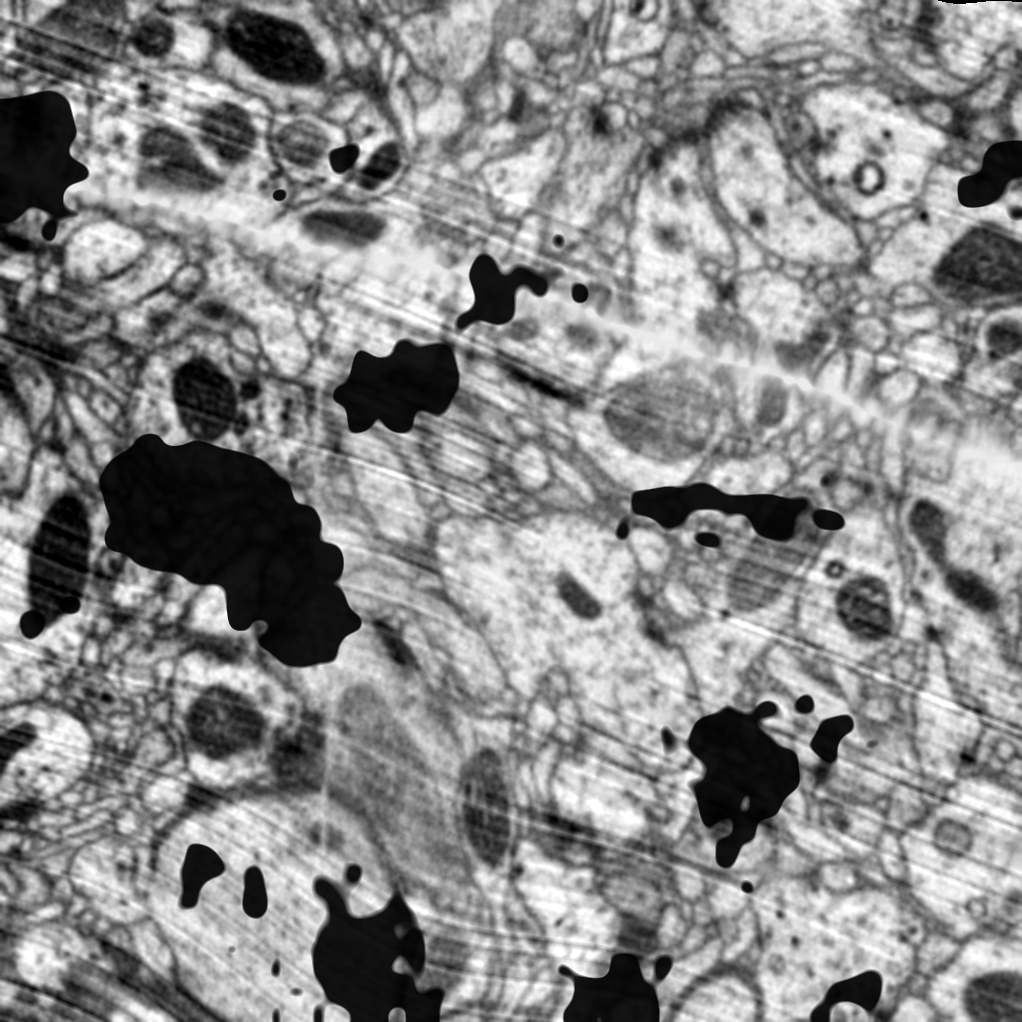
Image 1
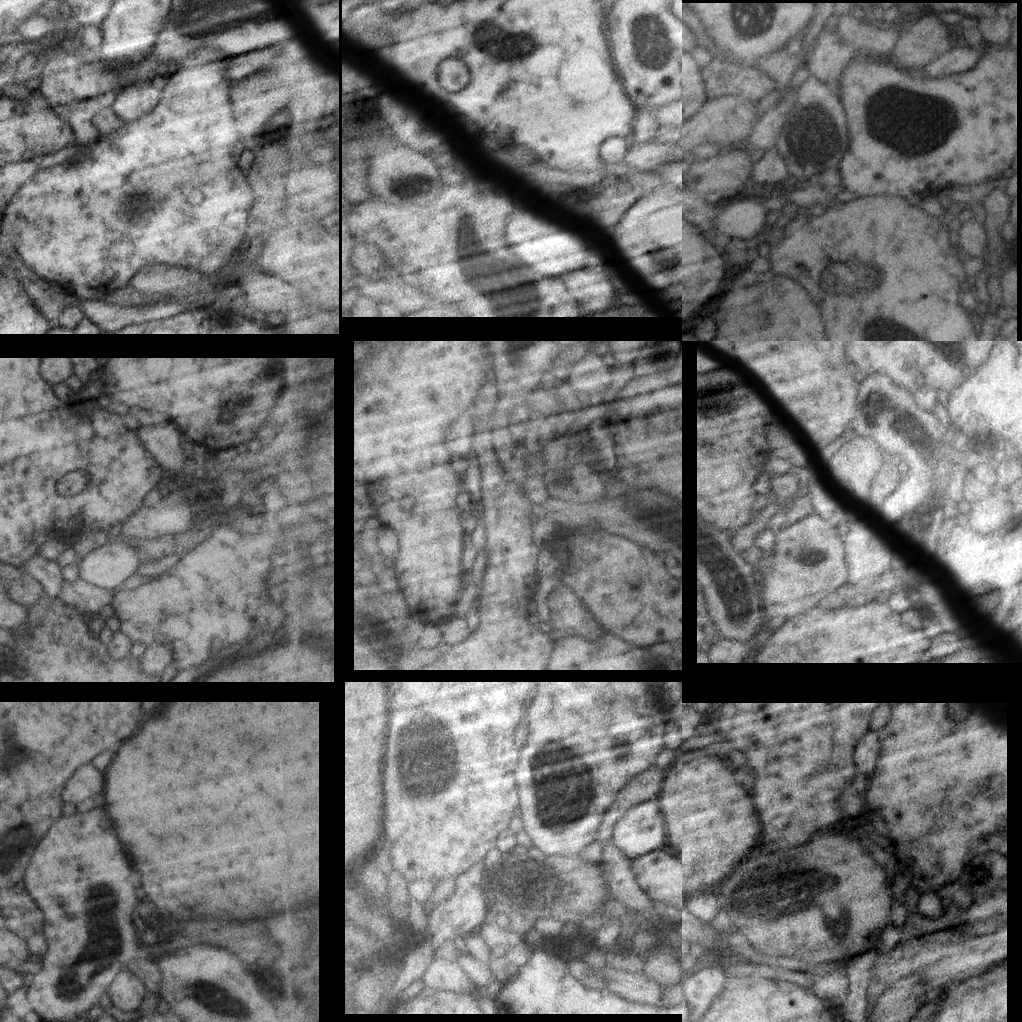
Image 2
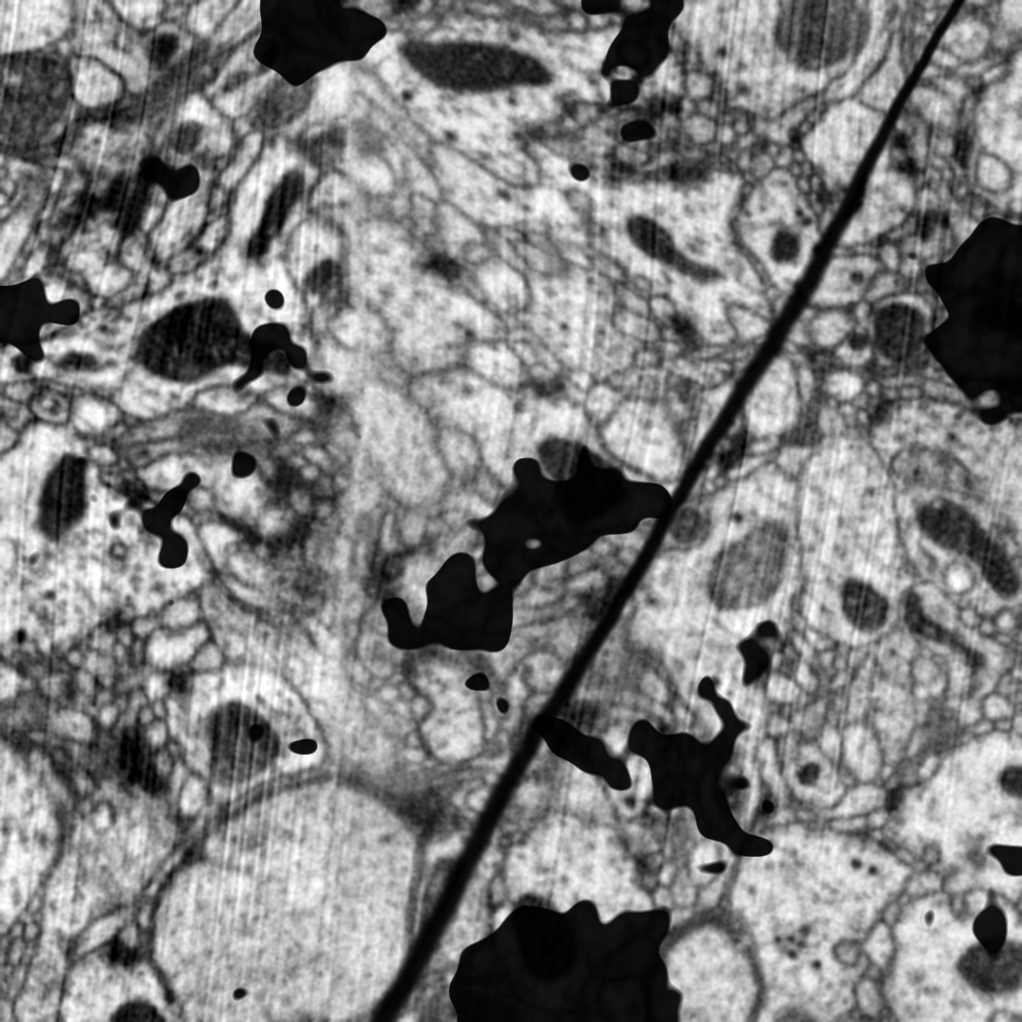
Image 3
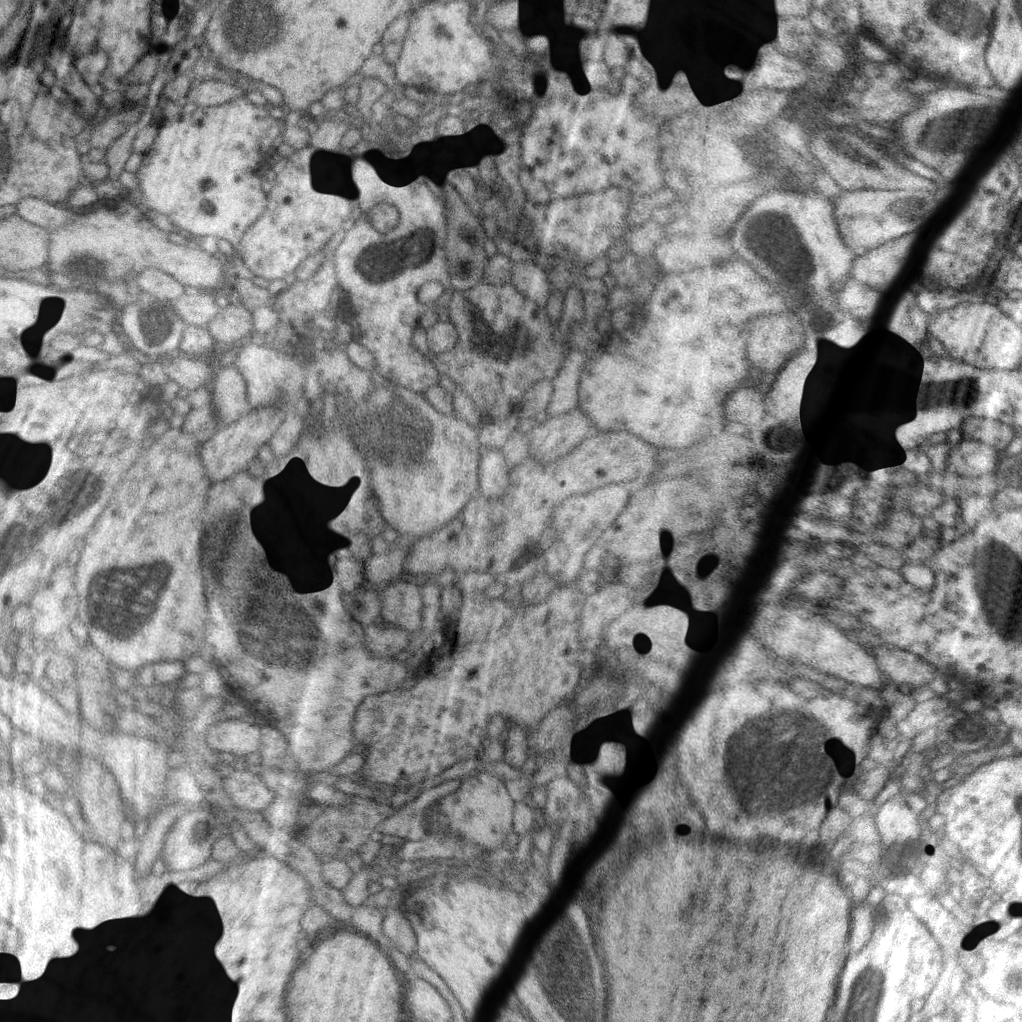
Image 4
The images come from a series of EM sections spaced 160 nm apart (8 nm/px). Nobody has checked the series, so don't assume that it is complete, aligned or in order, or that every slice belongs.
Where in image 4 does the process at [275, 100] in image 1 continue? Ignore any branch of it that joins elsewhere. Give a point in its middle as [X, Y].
[964, 136]

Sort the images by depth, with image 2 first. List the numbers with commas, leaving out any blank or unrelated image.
2, 3, 4, 1

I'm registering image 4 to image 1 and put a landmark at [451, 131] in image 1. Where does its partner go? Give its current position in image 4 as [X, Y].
[680, 159]

